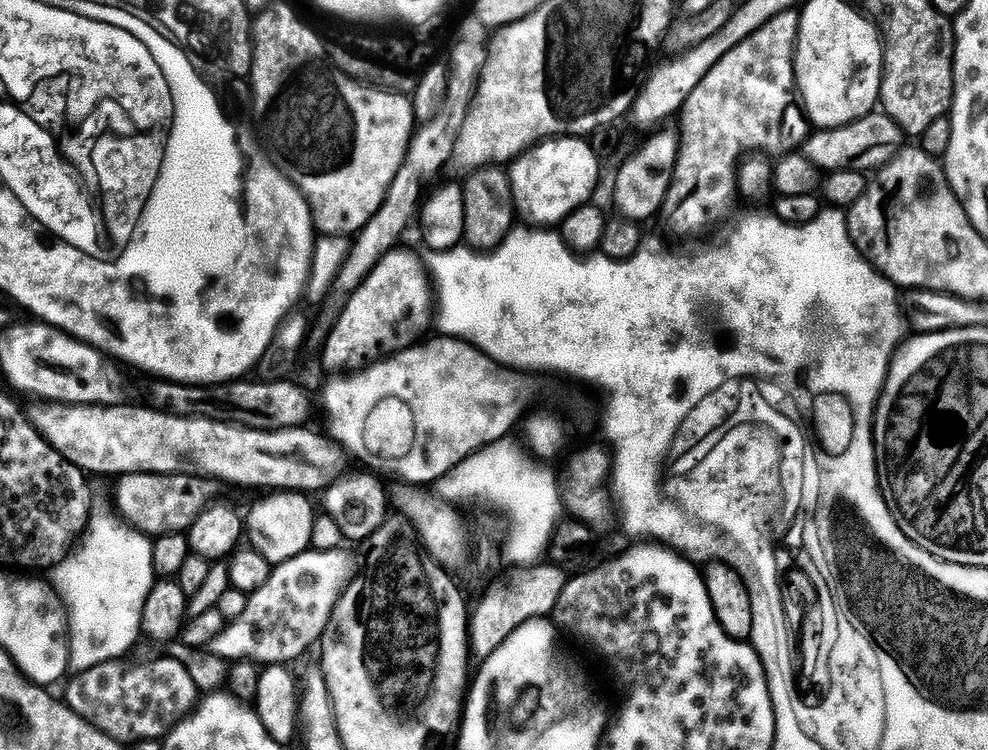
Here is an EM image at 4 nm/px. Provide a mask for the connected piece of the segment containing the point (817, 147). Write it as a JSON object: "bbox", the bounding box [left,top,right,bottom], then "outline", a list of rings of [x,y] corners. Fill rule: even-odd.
{"bbox":[802,110,906,174],"outline":[[[876,110],[873,116],[849,119],[838,128],[822,128],[813,131],[802,147],[802,155],[821,173],[856,171],[872,174],[890,163],[906,144],[906,133],[883,111]]]}

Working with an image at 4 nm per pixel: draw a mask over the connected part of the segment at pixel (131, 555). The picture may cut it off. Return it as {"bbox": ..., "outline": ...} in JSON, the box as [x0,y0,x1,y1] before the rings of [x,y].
{"bbox":[62,517,156,673],"outline":[[[116,517],[115,520],[106,520],[106,522],[104,522],[104,520],[102,520],[102,522],[96,520],[96,522],[94,522],[94,528],[98,530],[98,537],[92,538],[93,544],[91,544],[91,547],[93,550],[87,553],[83,568],[79,570],[77,574],[69,570],[64,572],[65,590],[63,588],[62,596],[67,604],[69,613],[69,669],[73,673],[85,672],[87,669],[92,669],[95,664],[104,664],[107,660],[123,659],[126,656],[125,653],[135,644],[136,639],[141,639],[140,619],[142,618],[142,610],[145,608],[145,600],[149,596],[150,590],[156,583],[156,573],[153,566],[153,541],[145,533],[137,531],[119,517]]]}

